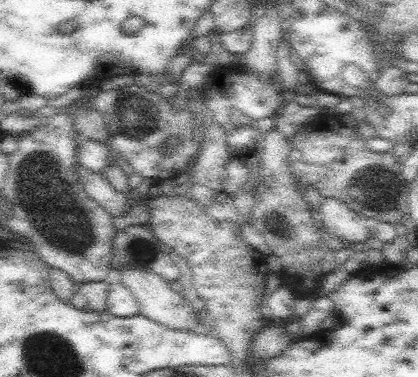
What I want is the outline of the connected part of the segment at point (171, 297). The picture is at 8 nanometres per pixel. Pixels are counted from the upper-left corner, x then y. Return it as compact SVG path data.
M126 265L122 267L123 285L134 295L139 306L139 314L155 323L160 323L175 331L195 332L195 328L201 323L201 315L184 297L182 293L176 293L171 289L171 283L165 277L145 268Z

